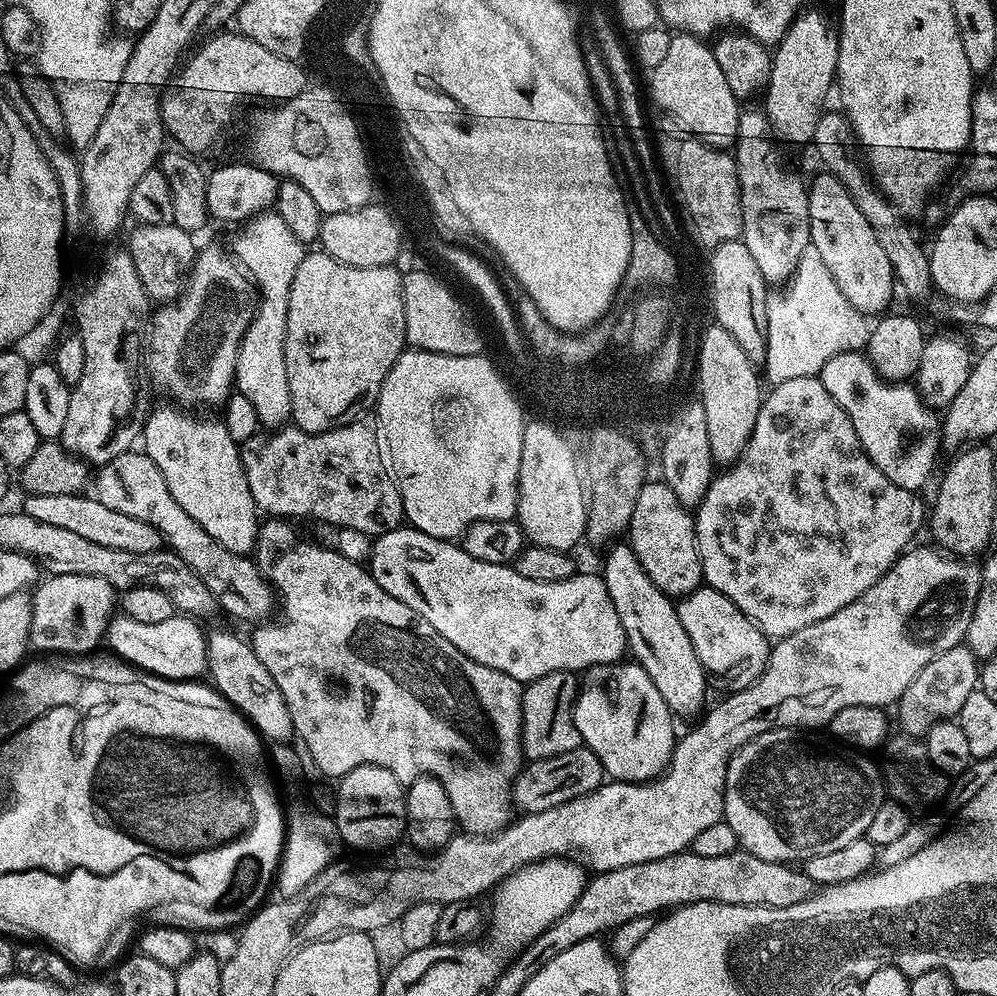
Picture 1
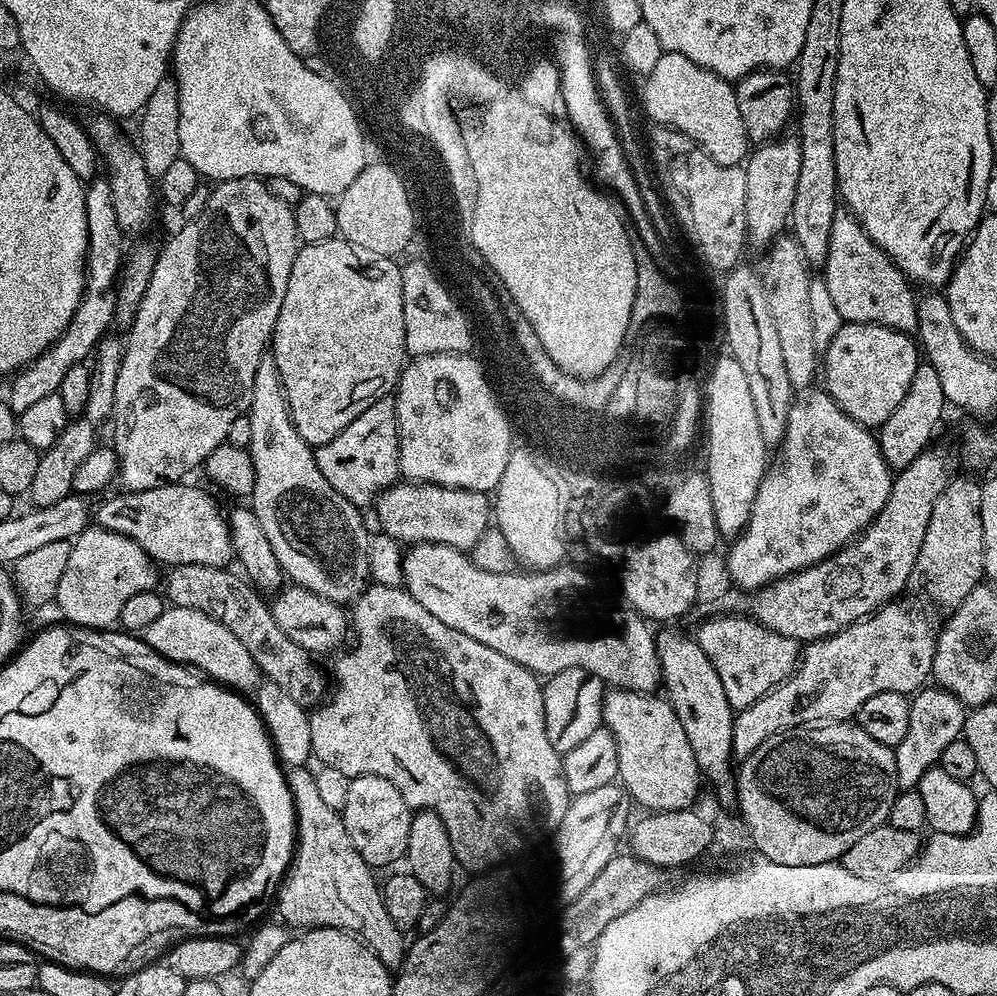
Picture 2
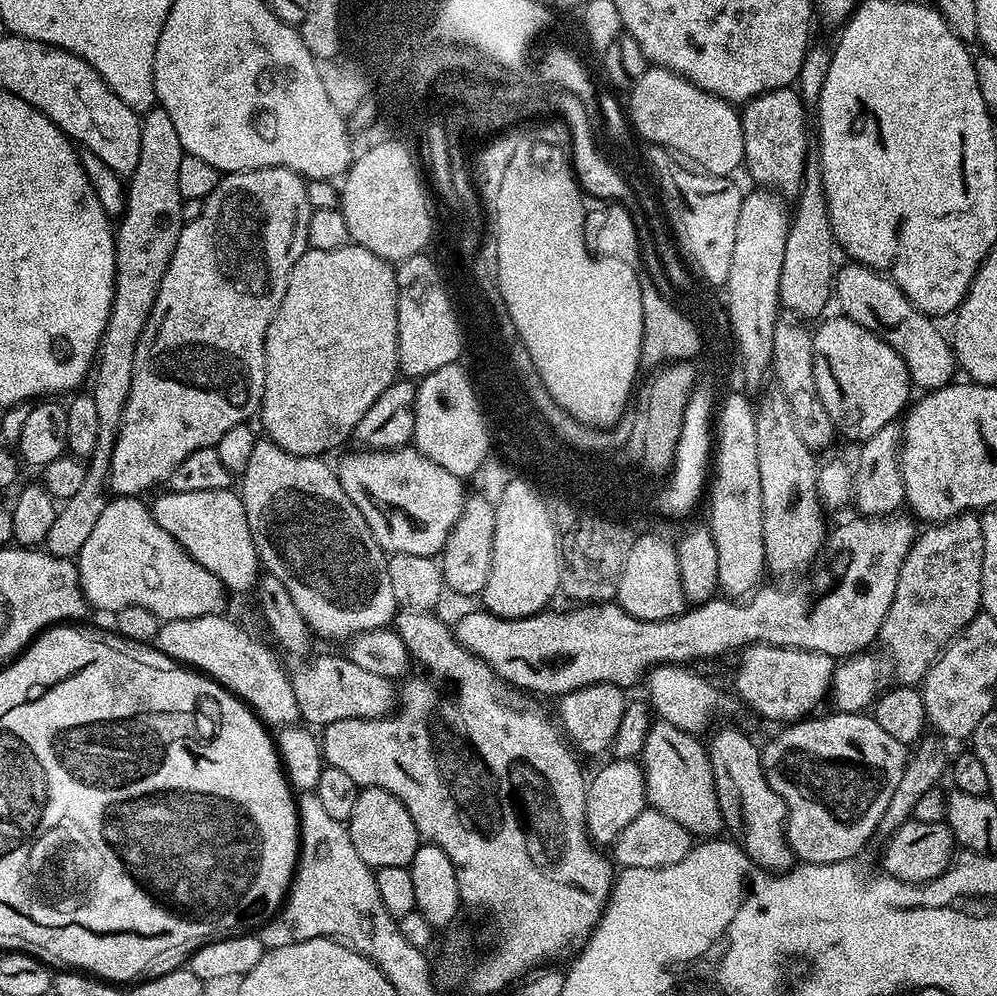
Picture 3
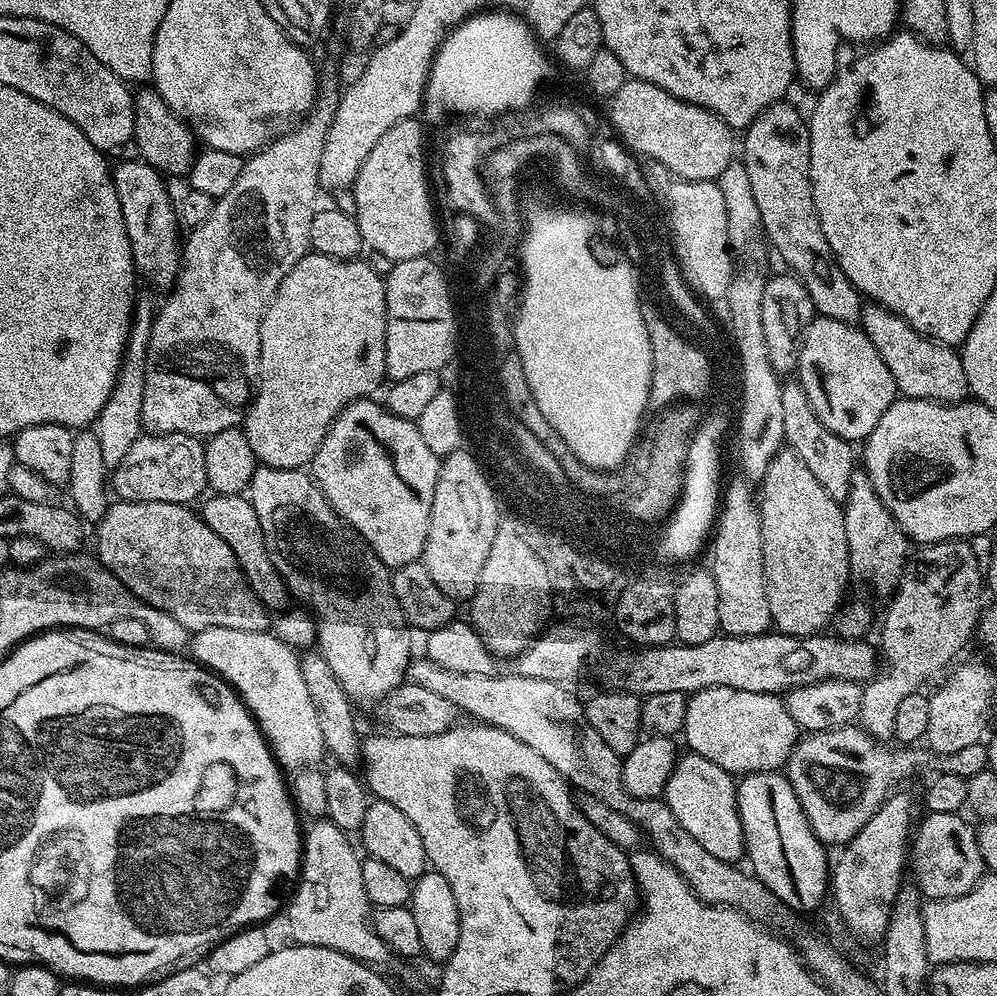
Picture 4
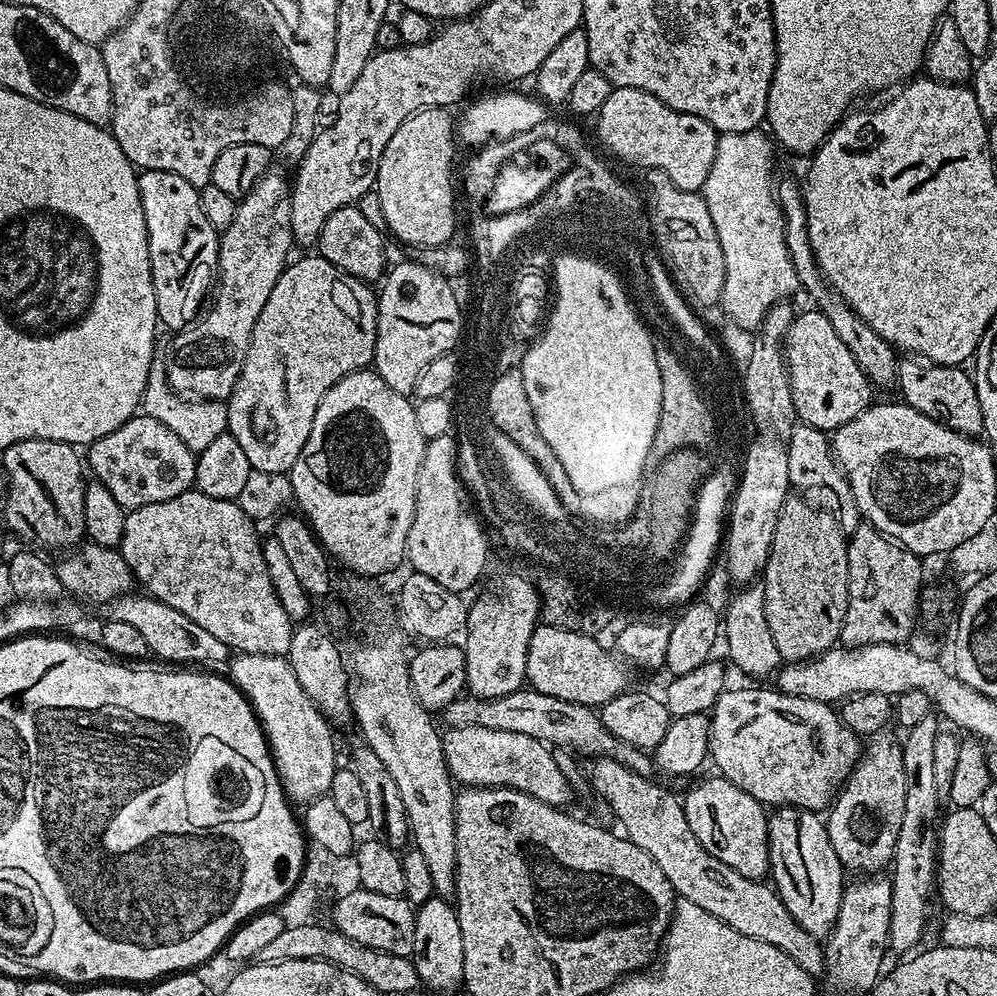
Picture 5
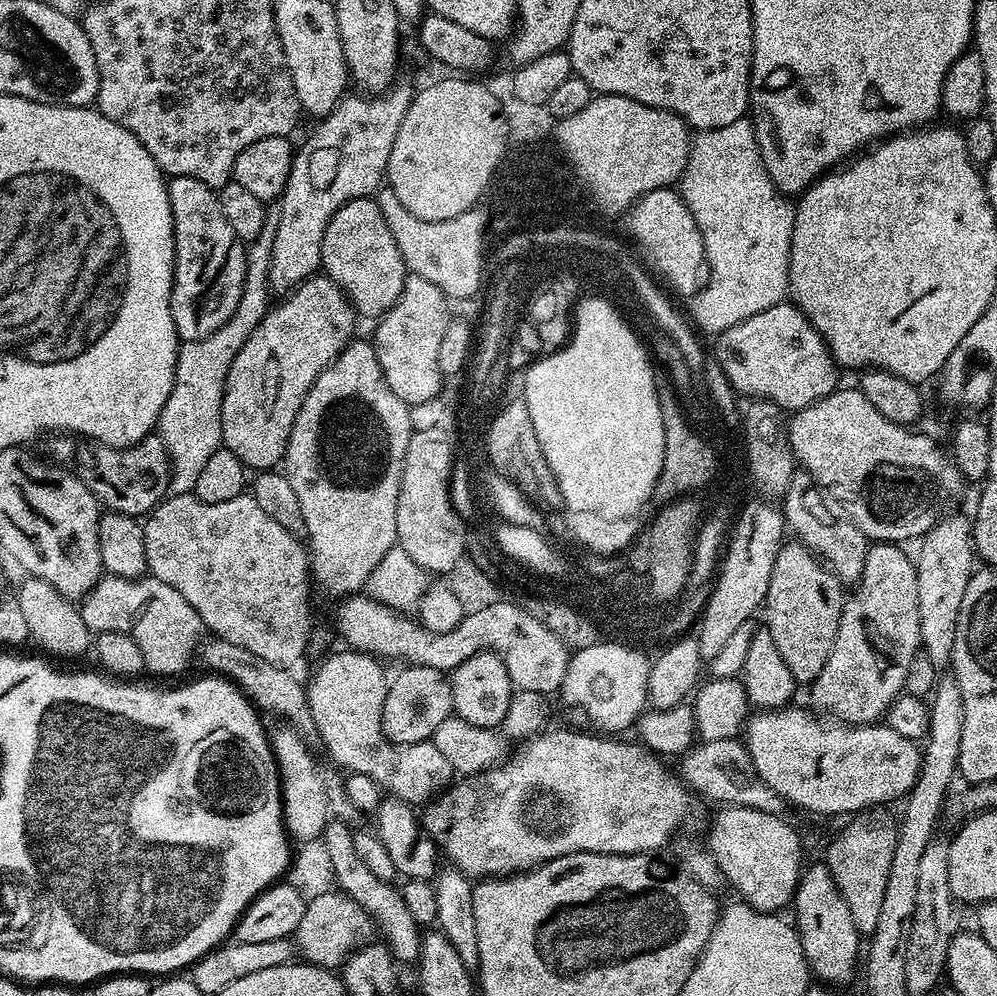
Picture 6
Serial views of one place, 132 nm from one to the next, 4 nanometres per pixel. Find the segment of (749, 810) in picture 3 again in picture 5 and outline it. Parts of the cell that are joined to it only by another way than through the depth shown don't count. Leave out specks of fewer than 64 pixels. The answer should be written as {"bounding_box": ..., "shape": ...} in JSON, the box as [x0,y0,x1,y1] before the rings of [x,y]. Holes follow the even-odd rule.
{"bounding_box":[768,807,846,938],"shape":[[[777,807],[768,818],[768,863],[771,883],[786,910],[802,930],[824,938],[832,931],[842,906],[846,869],[834,854],[834,846],[830,846],[827,823],[816,816],[819,815],[807,808]]]}

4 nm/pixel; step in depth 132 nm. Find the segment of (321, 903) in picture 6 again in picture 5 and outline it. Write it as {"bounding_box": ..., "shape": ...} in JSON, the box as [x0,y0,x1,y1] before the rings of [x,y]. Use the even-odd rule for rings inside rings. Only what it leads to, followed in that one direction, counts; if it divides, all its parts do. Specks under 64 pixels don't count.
{"bounding_box":[331,888,416,957],"shape":[[[358,888],[346,895],[335,897],[336,905],[332,908],[331,927],[340,931],[346,938],[360,943],[364,947],[373,948],[390,955],[411,957],[414,950],[414,922],[416,921],[416,908],[404,896],[391,896],[390,894],[374,894],[374,890]]]}

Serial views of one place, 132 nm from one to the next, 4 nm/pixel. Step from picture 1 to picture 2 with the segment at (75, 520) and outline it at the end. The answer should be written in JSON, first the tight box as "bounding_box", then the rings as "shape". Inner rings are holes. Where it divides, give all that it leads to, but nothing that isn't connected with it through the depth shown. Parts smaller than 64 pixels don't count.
{"bounding_box":[94,482,233,569],"shape":[[[173,482],[161,484],[158,488],[142,490],[141,492],[125,491],[124,496],[112,496],[104,505],[97,507],[94,520],[99,527],[128,536],[157,565],[173,566],[177,564],[197,564],[227,569],[233,563],[232,536],[228,532],[228,522],[225,513],[200,488],[191,488],[188,482]]]}

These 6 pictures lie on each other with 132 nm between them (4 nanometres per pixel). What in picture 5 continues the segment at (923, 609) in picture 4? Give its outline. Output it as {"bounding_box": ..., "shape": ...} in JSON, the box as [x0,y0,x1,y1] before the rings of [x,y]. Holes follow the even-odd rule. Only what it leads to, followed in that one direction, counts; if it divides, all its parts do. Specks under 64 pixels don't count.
{"bounding_box":[826,730,906,874],"shape":[[[892,730],[875,732],[867,737],[856,769],[839,789],[826,812],[830,846],[838,854],[840,865],[852,874],[880,874],[891,865],[894,846],[898,842],[898,826],[902,826],[902,813],[906,806],[906,774],[902,771],[902,744]]]}

